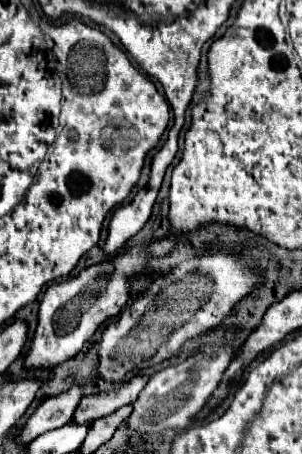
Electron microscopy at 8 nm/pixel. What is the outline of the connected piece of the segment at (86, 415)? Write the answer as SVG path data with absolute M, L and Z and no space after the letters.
M134 377L132 381L122 383L122 387L114 389L110 393L98 393L98 395L84 397L78 403L70 421L74 425L82 425L82 423L90 423L94 419L100 419L104 415L110 415L116 409L120 409L122 405L134 403L134 399L138 397L138 393L142 391L142 387L146 383L148 383L148 377Z

